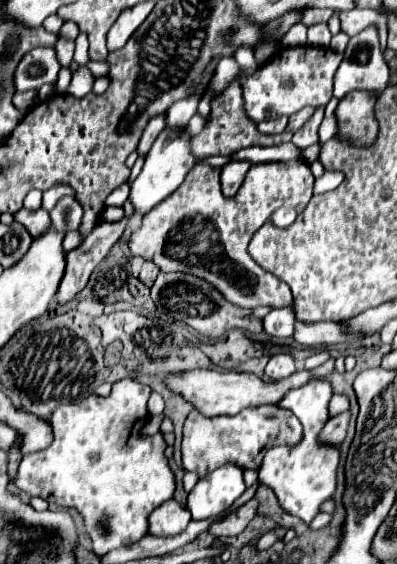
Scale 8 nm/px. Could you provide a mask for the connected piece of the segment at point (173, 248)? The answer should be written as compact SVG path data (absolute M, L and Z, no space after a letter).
M294 159L286 163L256 163L248 169L246 179L238 193L234 197L226 197L220 186L221 169L206 167L206 165L194 165L190 173L186 175L184 183L166 199L162 205L156 205L146 217L142 217L142 225L138 231L130 237L130 251L132 255L140 255L148 261L154 261L160 271L172 273L182 271L196 275L204 281L208 281L214 289L222 293L222 297L242 309L254 309L254 307L290 307L294 311L294 297L288 285L282 285L272 273L258 267L258 263L248 255L246 247L250 243L250 237L266 223L272 221L276 227L288 227L294 223L294 219L302 213L302 209L308 205L314 193L314 175L310 171L310 165L304 159Z

